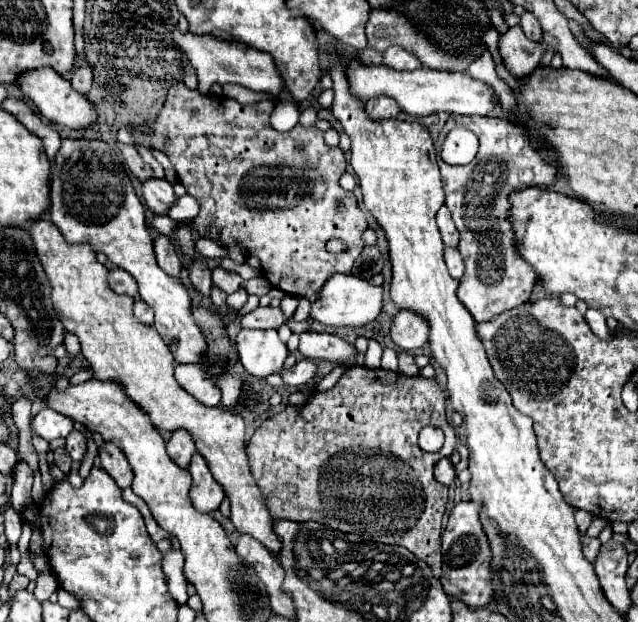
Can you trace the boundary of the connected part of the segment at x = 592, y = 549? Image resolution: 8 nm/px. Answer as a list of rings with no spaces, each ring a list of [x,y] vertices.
[[[582,534],[582,546],[584,546],[584,556],[590,560],[590,562],[594,562],[596,560],[596,556],[598,556],[598,552],[600,552],[600,540],[598,538],[586,538],[584,534]]]

